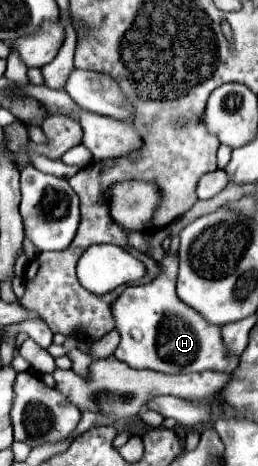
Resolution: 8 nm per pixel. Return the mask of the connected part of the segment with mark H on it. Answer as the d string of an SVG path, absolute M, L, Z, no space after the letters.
M166 254L160 266L162 272L156 280L136 288L124 288L124 292L112 304L116 330L120 334L120 344L114 356L132 368L148 368L164 374L204 370L232 374L232 370L238 366L238 358L230 356L224 348L220 328L208 324L198 312L180 302L176 296L178 258Z

